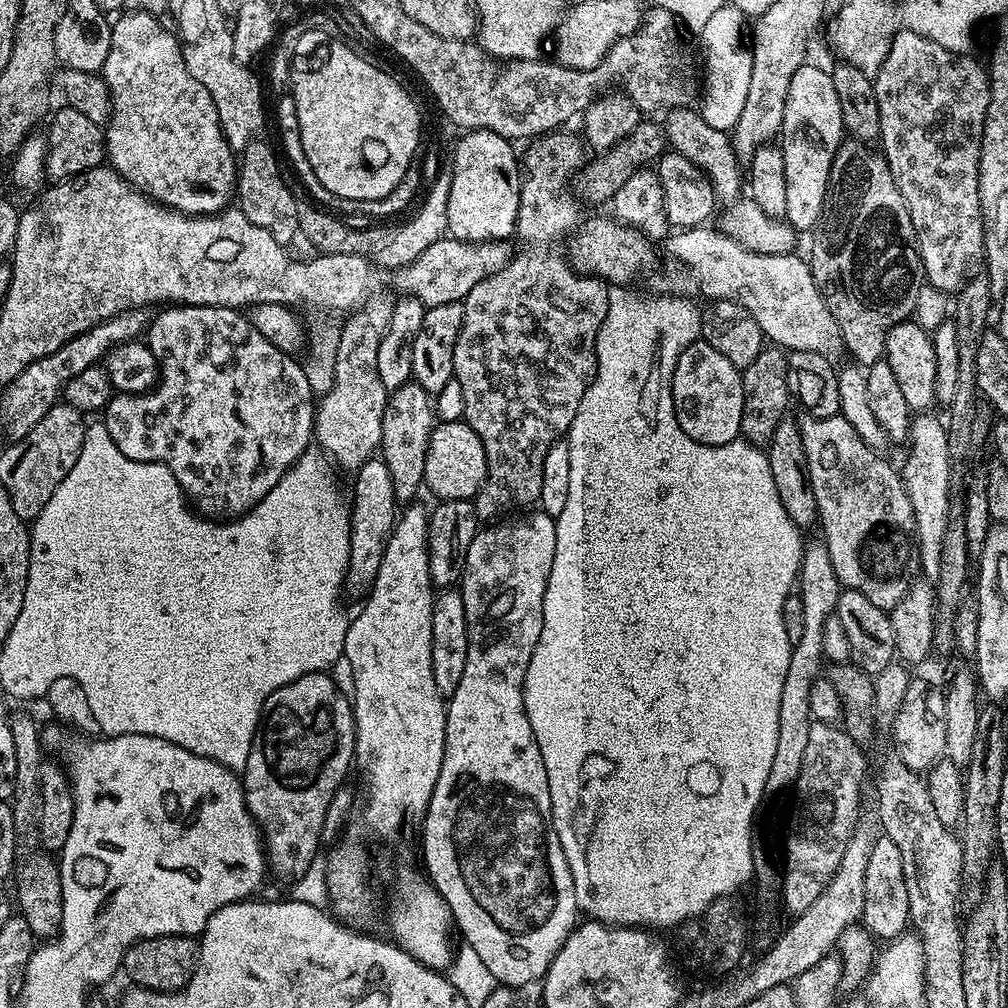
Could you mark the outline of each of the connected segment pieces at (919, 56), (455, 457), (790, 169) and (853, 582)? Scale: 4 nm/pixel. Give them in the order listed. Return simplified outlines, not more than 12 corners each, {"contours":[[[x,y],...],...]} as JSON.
{"contours":[[[901,27],[878,144],[923,275],[984,254],[987,67]],[[463,419],[437,423],[423,487],[472,500],[488,476],[482,438]],[[827,71],[790,78],[783,219],[804,234],[826,211],[845,139]],[[844,416],[799,425],[844,588],[890,610],[914,548],[901,473]]]}

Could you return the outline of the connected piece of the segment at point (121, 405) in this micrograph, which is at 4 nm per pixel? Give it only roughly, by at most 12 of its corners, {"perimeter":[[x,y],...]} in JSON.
{"perimeter":[[168,306],[158,383],[102,410],[131,460],[239,518],[314,440],[298,359]]}

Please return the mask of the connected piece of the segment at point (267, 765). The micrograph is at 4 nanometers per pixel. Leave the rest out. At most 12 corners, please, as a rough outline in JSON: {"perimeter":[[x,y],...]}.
{"perimeter":[[328,672],[270,694],[242,773],[276,876],[308,872],[356,754]]}

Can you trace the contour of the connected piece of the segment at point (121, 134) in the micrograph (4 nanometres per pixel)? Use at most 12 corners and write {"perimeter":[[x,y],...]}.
{"perimeter":[[112,24],[107,163],[185,216],[233,203],[238,160],[179,39]]}

